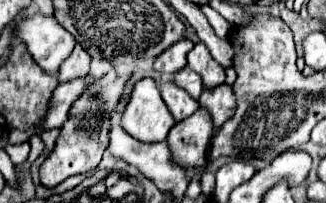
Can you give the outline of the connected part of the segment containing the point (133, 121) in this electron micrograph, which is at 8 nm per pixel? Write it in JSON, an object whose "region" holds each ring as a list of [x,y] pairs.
{"region":[[[153,78],[137,80],[123,110],[121,126],[141,142],[161,142],[173,124],[157,82]]]}

